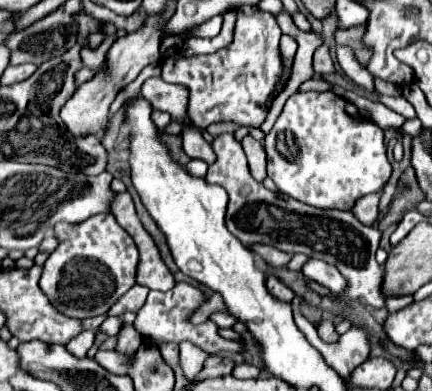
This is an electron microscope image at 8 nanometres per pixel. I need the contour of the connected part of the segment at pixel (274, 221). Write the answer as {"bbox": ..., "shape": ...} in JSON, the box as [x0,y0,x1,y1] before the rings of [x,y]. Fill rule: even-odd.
{"bbox":[209,133,385,309],"shape":[[[221,133],[213,137],[211,145],[217,159],[209,167],[209,181],[225,187],[225,191],[229,193],[229,207],[225,217],[227,229],[243,245],[249,247],[255,243],[263,243],[263,245],[273,245],[285,253],[305,253],[309,257],[319,257],[327,263],[333,263],[347,281],[347,287],[341,293],[343,297],[359,301],[363,305],[371,305],[375,309],[385,307],[379,289],[383,269],[375,261],[375,251],[379,249],[379,239],[381,239],[381,231],[377,227],[363,225],[351,211],[317,209],[299,203],[283,193],[279,199],[275,191],[265,189],[263,183],[253,179],[245,161],[243,147],[233,133]],[[215,143],[219,143],[221,147],[215,147]]]}

